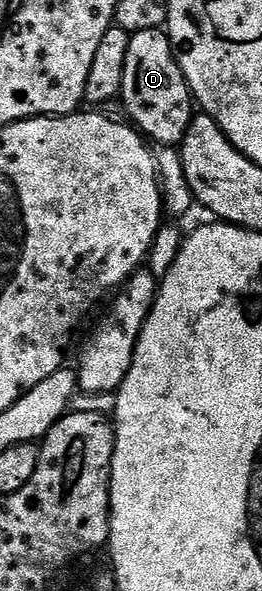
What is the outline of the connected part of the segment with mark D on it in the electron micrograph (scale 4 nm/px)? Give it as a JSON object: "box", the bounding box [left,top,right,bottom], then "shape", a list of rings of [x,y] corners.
{"box":[121,29,193,146],"shape":[[[163,29],[131,34],[129,55],[125,55],[125,79],[121,102],[127,108],[130,124],[144,138],[159,141],[160,146],[178,146],[193,116],[193,98],[185,75],[171,49]]]}

